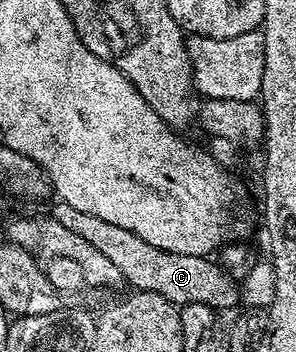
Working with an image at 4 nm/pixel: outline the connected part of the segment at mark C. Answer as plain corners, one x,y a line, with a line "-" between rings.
60,201
54,203
52,219
59,221
59,225
66,229
71,229
71,233
79,233
83,241
99,249
99,253
103,253
103,257
110,259
115,269
119,269
122,280
126,284
129,282
133,291
159,293
178,307
205,304
214,311
220,311
240,304
240,288
220,262
204,255
168,253
155,245
147,245
143,237
127,229
119,229
119,225
111,225
111,221
103,221
103,217
95,217
83,209
74,209

